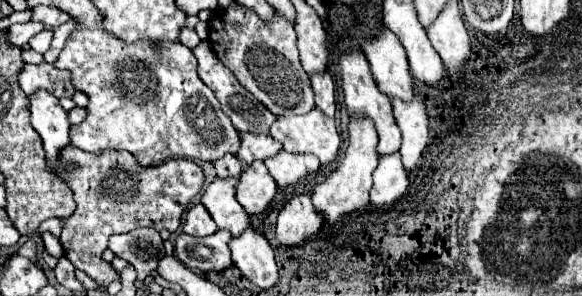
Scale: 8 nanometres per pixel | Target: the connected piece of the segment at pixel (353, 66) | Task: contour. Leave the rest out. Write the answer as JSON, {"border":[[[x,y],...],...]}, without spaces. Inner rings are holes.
{"border":[[[361,50],[345,52],[343,56],[339,56],[339,66],[341,66],[341,80],[343,80],[343,92],[345,92],[347,110],[349,112],[357,112],[357,114],[369,114],[373,118],[377,134],[379,134],[377,152],[381,156],[397,152],[399,146],[401,146],[401,132],[397,128],[393,112],[391,112],[391,100],[385,94],[381,94],[381,90],[373,82],[373,76],[371,76],[371,70],[369,70],[369,62],[363,56],[363,52]]]}

